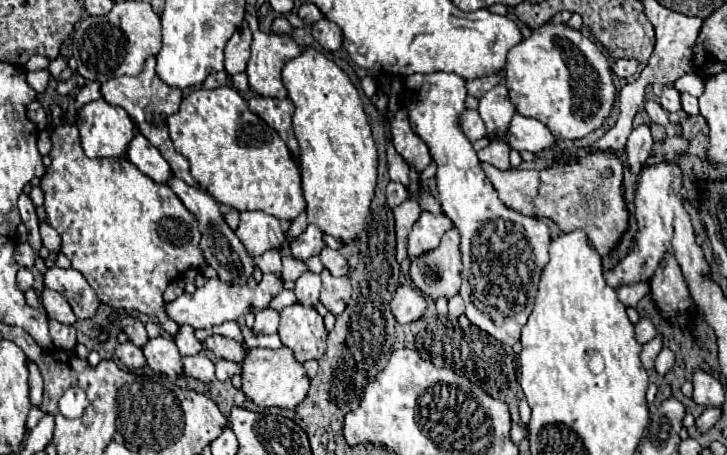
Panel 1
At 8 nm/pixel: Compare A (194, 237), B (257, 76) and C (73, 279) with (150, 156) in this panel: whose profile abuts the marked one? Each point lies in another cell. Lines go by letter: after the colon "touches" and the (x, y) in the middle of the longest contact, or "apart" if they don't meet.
A: touches (142, 171)
B: apart
C: apart

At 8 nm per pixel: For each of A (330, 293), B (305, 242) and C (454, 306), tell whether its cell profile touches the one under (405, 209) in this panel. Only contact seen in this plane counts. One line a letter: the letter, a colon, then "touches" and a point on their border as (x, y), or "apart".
A: apart
B: apart
C: apart

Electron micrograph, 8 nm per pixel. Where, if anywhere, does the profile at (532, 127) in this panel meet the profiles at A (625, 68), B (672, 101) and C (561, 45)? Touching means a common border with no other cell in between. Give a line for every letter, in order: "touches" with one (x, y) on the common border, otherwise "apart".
A: apart
B: apart
C: touches (540, 122)

